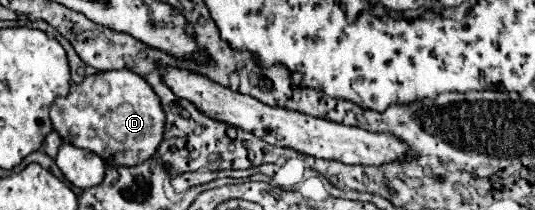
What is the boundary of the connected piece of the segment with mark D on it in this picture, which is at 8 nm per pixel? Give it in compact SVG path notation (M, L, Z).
M122 68L86 76L74 92L54 100L50 120L64 142L98 154L108 166L136 166L154 156L162 142L166 118L146 80Z

